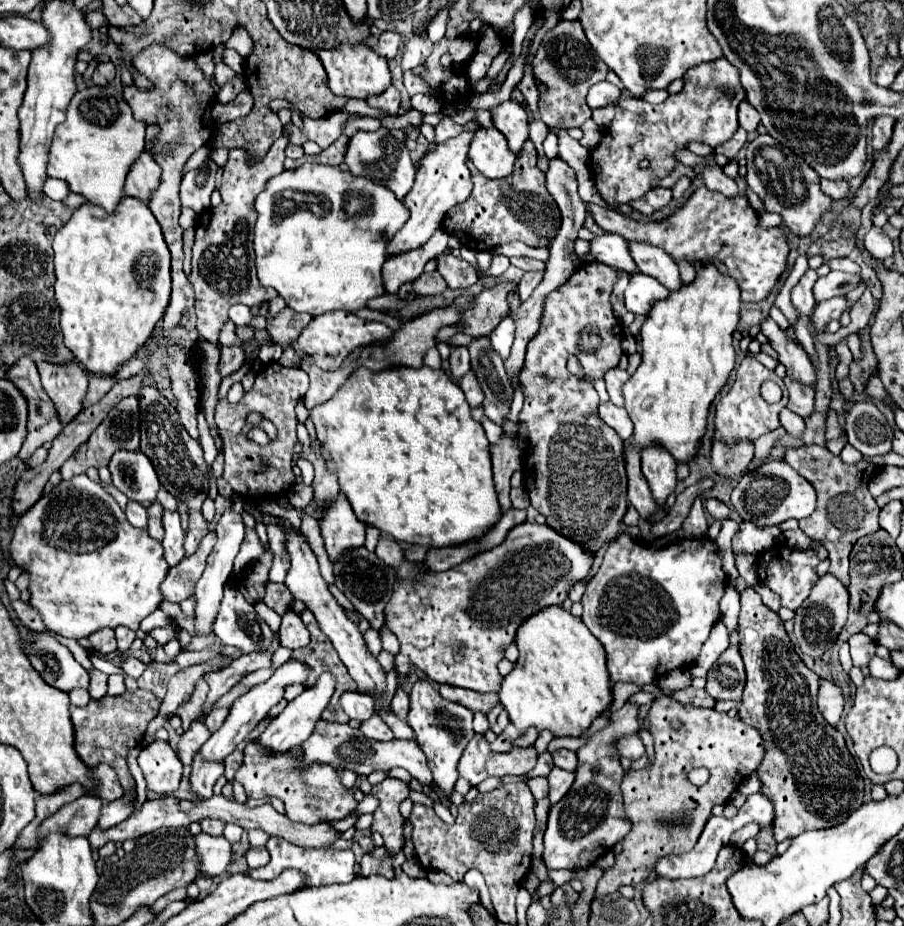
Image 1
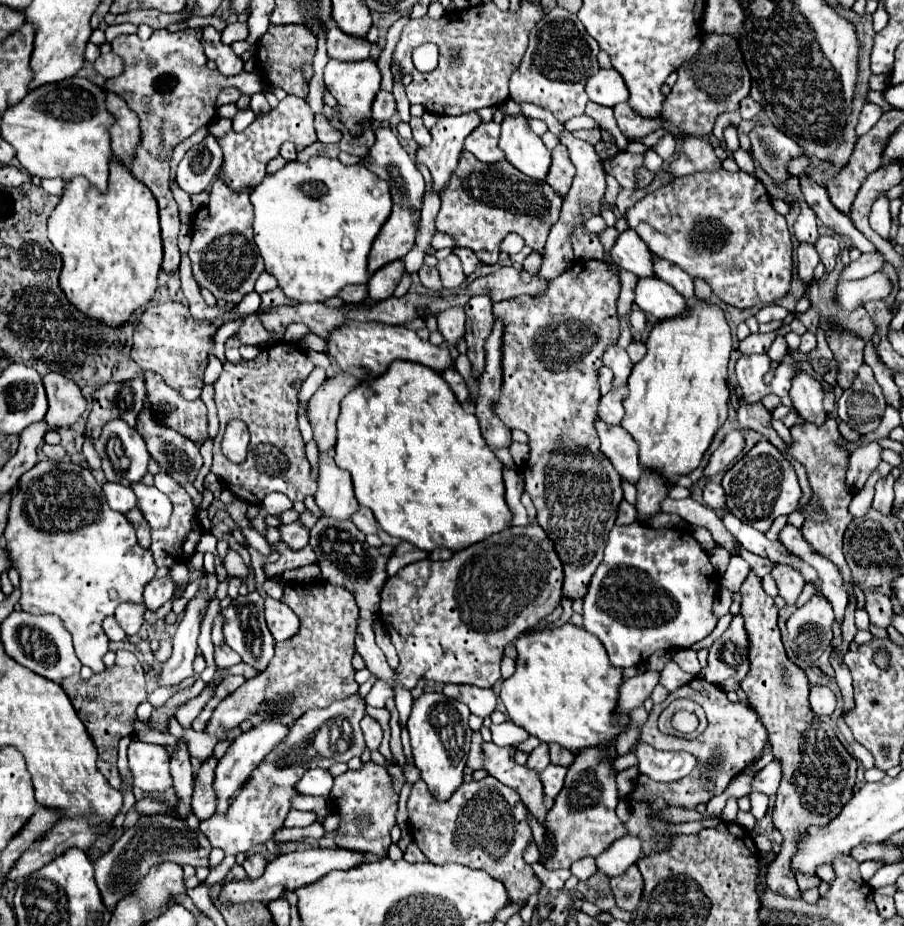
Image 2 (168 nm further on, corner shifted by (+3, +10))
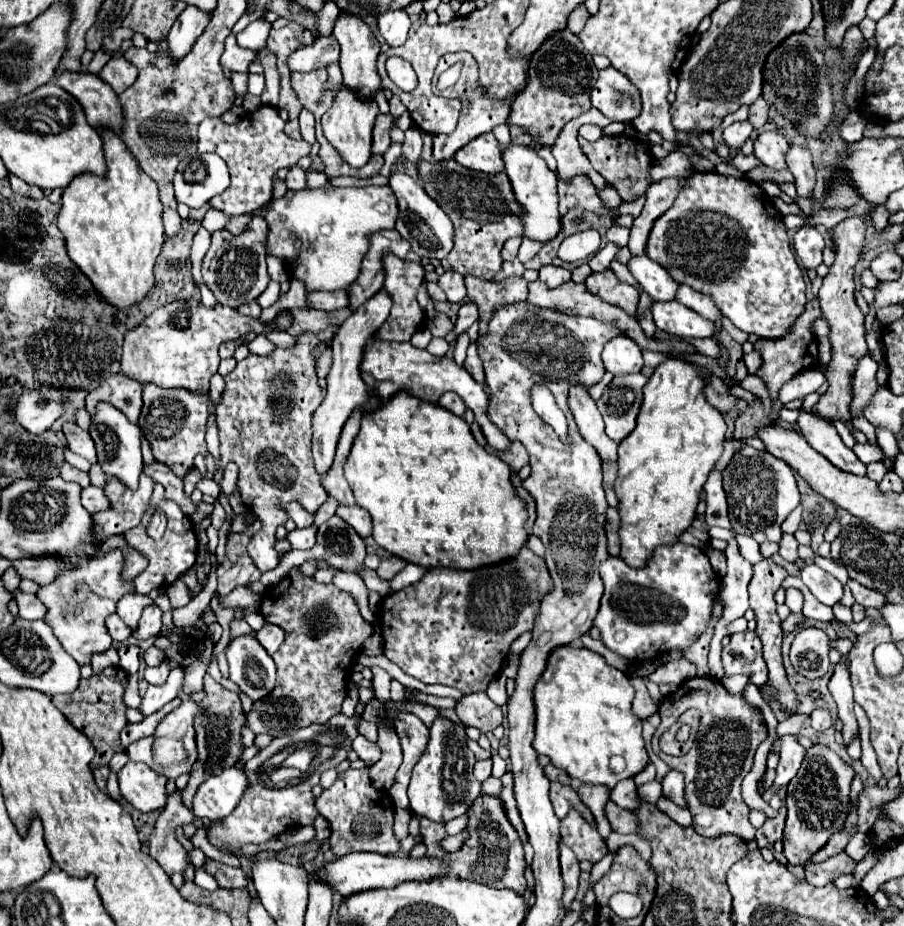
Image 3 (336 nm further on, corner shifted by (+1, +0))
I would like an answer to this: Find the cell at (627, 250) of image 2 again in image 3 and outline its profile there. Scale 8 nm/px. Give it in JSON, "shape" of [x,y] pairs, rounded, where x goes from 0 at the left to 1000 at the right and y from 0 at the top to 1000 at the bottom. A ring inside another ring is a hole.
{"shape":[[[699,275],[695,290],[723,325],[746,323],[750,306],[739,297],[739,293],[735,293],[735,288],[717,280],[717,275]]]}

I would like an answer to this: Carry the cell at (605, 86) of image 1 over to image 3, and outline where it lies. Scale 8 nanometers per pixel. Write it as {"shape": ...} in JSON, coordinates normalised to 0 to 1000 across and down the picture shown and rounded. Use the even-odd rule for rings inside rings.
{"shape":[[[679,72],[664,77],[653,109],[675,131],[686,131],[686,133],[699,131],[704,124],[708,124],[710,116],[708,100],[704,98],[704,94],[695,87],[692,81],[688,81]]]}

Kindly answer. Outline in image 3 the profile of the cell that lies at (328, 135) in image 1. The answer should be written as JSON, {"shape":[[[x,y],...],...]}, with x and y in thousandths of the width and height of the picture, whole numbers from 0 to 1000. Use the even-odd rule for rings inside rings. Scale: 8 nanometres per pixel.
{"shape":[[[290,113],[281,122],[274,122],[263,133],[248,133],[246,129],[226,129],[219,137],[219,165],[239,165],[243,167],[254,183],[257,198],[254,202],[239,211],[232,221],[248,228],[250,232],[270,232],[281,226],[288,226],[301,215],[301,191],[308,183],[323,180],[332,170],[341,167],[345,161],[336,150],[323,150],[314,144],[314,131],[308,124],[308,118]]]}

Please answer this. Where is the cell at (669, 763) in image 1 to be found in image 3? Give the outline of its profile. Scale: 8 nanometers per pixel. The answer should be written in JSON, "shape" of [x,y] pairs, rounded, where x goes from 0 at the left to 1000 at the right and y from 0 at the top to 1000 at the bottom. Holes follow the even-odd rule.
{"shape":[[[768,731],[761,738],[754,738],[743,751],[735,753],[728,770],[732,774],[732,783],[721,794],[720,805],[723,813],[730,817],[741,830],[750,830],[759,839],[757,863],[768,882],[768,895],[774,902],[799,902],[810,900],[825,908],[832,908],[836,895],[827,887],[830,874],[821,865],[819,846],[823,837],[832,828],[836,807],[850,796],[847,785],[838,776],[838,766],[823,757],[819,751],[808,751],[801,740],[790,731]],[[748,763],[770,763],[774,766],[774,789],[768,798],[768,807],[754,815],[747,817],[730,811],[730,794],[748,781]]]}

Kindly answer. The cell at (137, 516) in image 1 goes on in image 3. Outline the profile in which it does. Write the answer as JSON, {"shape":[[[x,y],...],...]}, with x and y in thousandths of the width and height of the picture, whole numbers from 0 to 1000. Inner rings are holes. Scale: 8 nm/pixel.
{"shape":[[[95,526],[91,530],[91,543],[93,548],[100,552],[100,554],[108,554],[108,552],[119,552],[124,545],[122,545],[122,539],[117,537],[117,532],[108,526]]]}

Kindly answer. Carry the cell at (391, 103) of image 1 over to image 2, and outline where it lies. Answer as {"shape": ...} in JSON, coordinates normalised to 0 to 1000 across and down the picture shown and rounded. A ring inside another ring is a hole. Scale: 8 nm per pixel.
{"shape":[[[420,98],[412,111],[412,129],[418,131],[418,133],[425,133],[425,131],[431,131],[431,126],[436,124],[438,120],[438,109],[434,105],[434,100],[429,98]]]}

